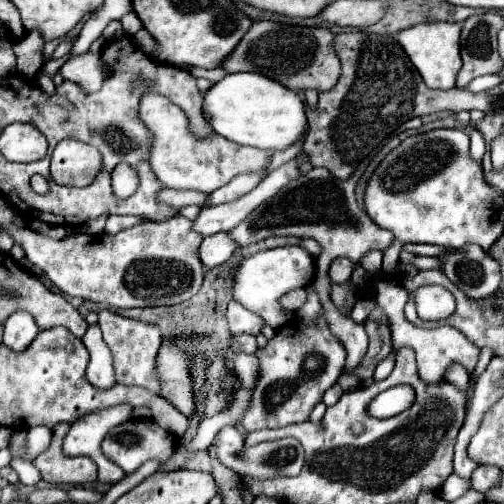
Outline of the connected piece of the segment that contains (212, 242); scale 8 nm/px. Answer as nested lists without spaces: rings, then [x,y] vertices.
[[[220,232],[218,236],[208,236],[200,244],[200,262],[206,270],[212,270],[224,264],[236,248],[238,246],[234,244],[234,240],[230,240],[230,236],[226,236],[226,232]]]

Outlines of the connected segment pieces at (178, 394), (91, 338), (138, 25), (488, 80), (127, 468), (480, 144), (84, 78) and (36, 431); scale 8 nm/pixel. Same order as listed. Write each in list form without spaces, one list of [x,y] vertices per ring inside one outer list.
[[[164,340],[162,352],[158,356],[158,374],[162,380],[160,396],[166,398],[168,402],[172,402],[184,416],[194,414],[188,360],[168,340]]]
[[[90,326],[88,332],[82,338],[84,346],[90,352],[90,362],[86,368],[86,378],[90,380],[92,386],[98,386],[102,390],[108,390],[116,384],[114,376],[114,362],[112,362],[112,352],[106,346],[100,326]]]
[[[134,11],[129,12],[128,14],[124,15],[120,22],[123,26],[124,31],[129,35],[136,34],[142,27],[142,22],[136,16]]]
[[[480,76],[480,78],[474,78],[466,88],[462,88],[462,90],[466,90],[466,92],[480,92],[480,90],[486,90],[486,88],[492,88],[494,84],[500,84],[502,82],[502,78],[498,78],[498,76]]]
[[[130,420],[130,422],[124,422],[116,428],[112,428],[106,438],[102,440],[102,452],[108,460],[112,460],[114,464],[118,464],[126,474],[134,472],[136,468],[140,468],[146,460],[160,460],[160,462],[166,462],[174,452],[176,452],[178,444],[176,440],[172,440],[170,432],[162,430],[158,424],[154,424],[152,420]]]
[[[472,130],[472,132],[470,132],[470,158],[472,158],[474,162],[480,162],[482,156],[484,156],[484,152],[486,152],[486,148],[484,148],[484,138],[482,138],[476,130]]]
[[[90,52],[82,56],[72,56],[62,68],[60,76],[64,80],[70,80],[84,88],[86,92],[96,92],[102,88],[104,80],[110,76],[110,68],[102,62],[100,56],[94,56]]]
[[[34,426],[28,429],[26,440],[26,460],[34,460],[50,445],[52,431],[46,426]]]

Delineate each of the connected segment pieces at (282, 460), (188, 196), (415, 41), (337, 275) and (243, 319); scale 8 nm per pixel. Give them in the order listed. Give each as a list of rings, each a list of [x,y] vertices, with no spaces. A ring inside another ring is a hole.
[[[224,426],[216,436],[216,458],[238,474],[248,474],[254,478],[274,478],[274,476],[298,476],[304,466],[304,448],[294,438],[282,438],[274,442],[262,442],[252,448],[244,448],[244,436],[234,426]]]
[[[160,190],[158,192],[158,202],[166,204],[166,206],[174,206],[174,208],[182,208],[182,206],[190,206],[190,204],[202,204],[202,200],[206,200],[208,194],[204,192],[178,192],[178,190]]]
[[[422,22],[396,34],[396,42],[408,54],[428,88],[450,90],[454,88],[456,74],[462,66],[460,60],[460,26],[456,22]]]
[[[340,257],[330,264],[328,276],[332,282],[346,282],[346,280],[350,280],[352,270],[354,270],[354,264],[350,262],[350,259]]]
[[[234,300],[228,304],[226,316],[228,316],[228,326],[230,326],[232,336],[238,336],[238,334],[254,334],[256,336],[264,324],[264,320],[258,314],[242,308]]]

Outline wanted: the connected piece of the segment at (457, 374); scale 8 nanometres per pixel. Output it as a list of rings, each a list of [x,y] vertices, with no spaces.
[[[452,366],[450,372],[448,372],[448,380],[452,384],[456,384],[460,390],[468,390],[468,380],[470,380],[470,374],[458,366]]]

